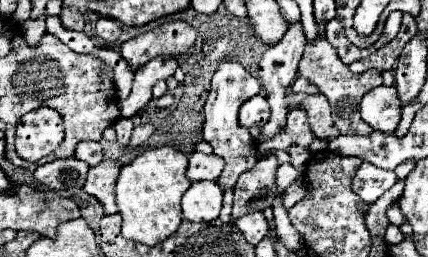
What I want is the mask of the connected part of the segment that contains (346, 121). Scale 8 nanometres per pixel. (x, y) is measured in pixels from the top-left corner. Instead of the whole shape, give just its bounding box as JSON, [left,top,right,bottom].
[298,38,382,136]

